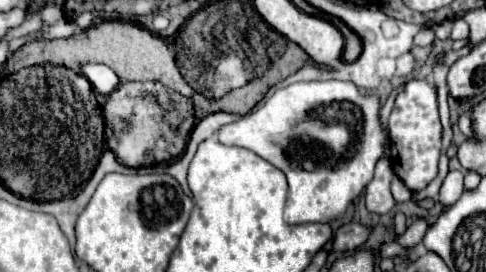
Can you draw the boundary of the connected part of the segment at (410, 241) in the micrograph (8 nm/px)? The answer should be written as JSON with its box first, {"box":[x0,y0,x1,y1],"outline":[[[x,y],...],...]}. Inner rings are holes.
{"box":[398,220,428,246],"outline":[[[418,220],[418,222],[414,222],[412,226],[408,226],[406,234],[404,234],[402,238],[398,238],[398,242],[400,242],[402,246],[414,246],[414,244],[418,244],[418,242],[424,238],[426,228],[428,228],[428,224],[426,224],[424,220]]]}

